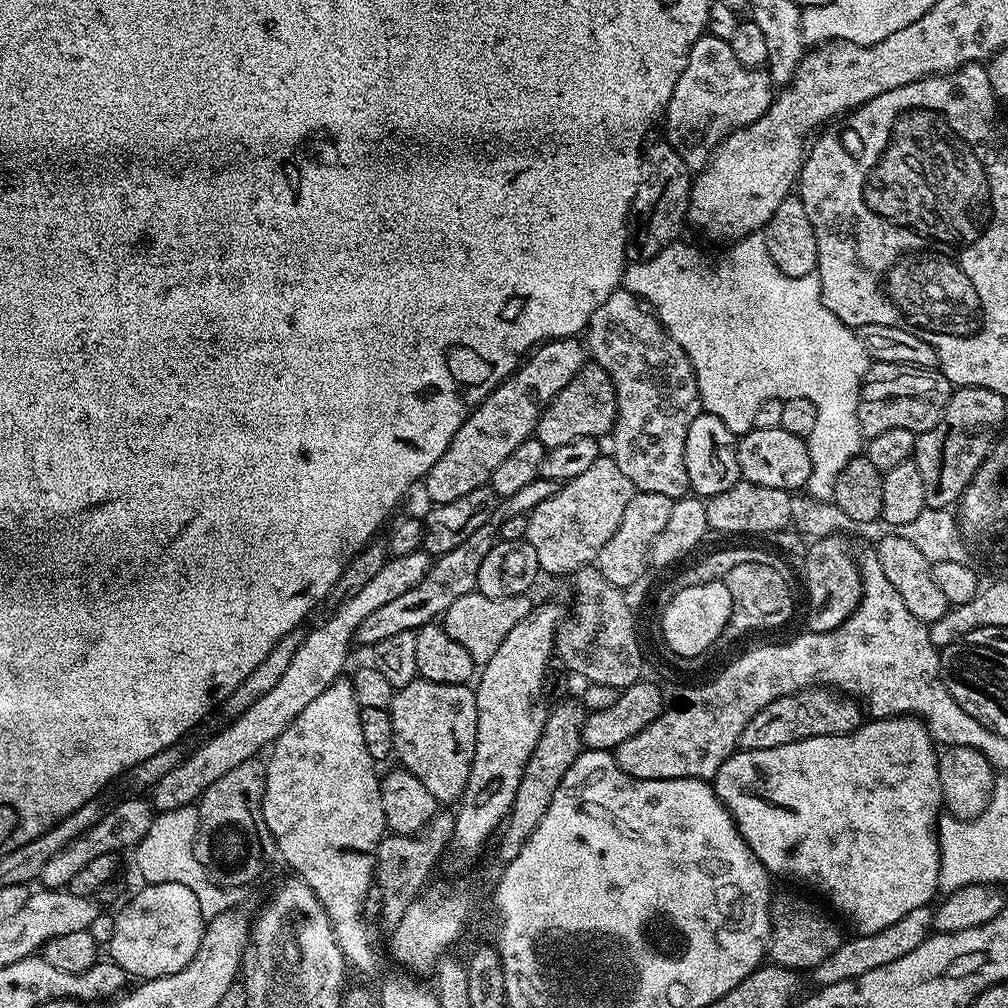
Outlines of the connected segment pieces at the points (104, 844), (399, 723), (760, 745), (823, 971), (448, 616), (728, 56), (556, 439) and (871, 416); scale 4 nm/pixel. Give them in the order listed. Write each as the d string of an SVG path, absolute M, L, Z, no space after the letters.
M134 798L120 803L110 815L108 813L101 817L100 823L92 827L91 830L73 841L67 848L50 860L43 867L41 885L48 890L62 890L73 885L78 874L94 862L95 858L100 858L104 854L118 854L120 850L128 848L135 849L145 838L146 833L152 828L156 817L155 807L147 799L140 800Z
M415 679L404 688L395 689L392 697L392 721L394 722L395 759L437 802L459 801L470 778L476 731L478 730L478 706L476 693L468 684L443 684Z
M805 690L783 696L770 703L742 730L739 747L750 750L766 750L790 742L805 740L811 736L842 736L845 732L854 732L862 723L862 708L855 699L836 690Z
M928 906L910 910L906 918L898 918L898 922L894 922L894 926L886 926L886 930L878 930L865 936L856 934L853 935L853 940L845 939L838 946L838 950L834 950L830 958L826 958L826 962L811 969L810 976L817 980L817 985L823 986L858 978L858 974L878 970L878 966L886 966L886 962L895 962L898 958L902 958L902 954L910 954L910 950L914 950L923 940L928 939L933 931L932 914L933 909Z
M473 591L457 598L450 607L444 612L442 617L442 626L446 630L446 634L450 634L450 638L454 638L454 642L466 646L466 650L470 650L470 658L474 658L474 662L478 666L483 666L486 662L490 662L490 658L494 658L494 650L498 650L498 646L502 646L502 638L506 638L506 634L510 634L510 630L514 630L514 626L518 626L518 622L522 622L522 618L526 618L526 614L530 614L534 607L534 600L531 595L525 594L514 597L504 598L488 598L480 591Z
M707 34L702 35L698 38L698 42L694 42L688 55L686 70L682 70L682 78L678 78L678 86L674 86L674 94L668 103L667 142L680 155L682 162L686 162L688 171L699 174L707 168L712 153L720 147L720 144L732 132L753 124L770 107L773 99L774 85L767 71L760 68L748 68L742 62L738 62L738 58L734 58L734 50L729 41Z
M591 362L585 363L584 369L557 396L543 405L540 420L536 424L534 438L542 442L545 450L554 446L563 446L566 442L574 442L574 438L595 436L604 438L616 425L616 391L602 366Z
M873 363L864 376L863 386L860 387L858 426L861 437L871 438L884 433L885 430L910 430L917 434L930 430L942 418L953 391L954 385L938 370L915 368L909 364Z

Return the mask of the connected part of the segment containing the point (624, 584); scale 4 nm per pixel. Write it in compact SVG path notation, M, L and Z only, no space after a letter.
M636 492L630 498L630 506L626 506L626 514L622 514L622 522L618 522L618 530L614 530L610 542L602 546L595 567L600 569L602 578L616 588L635 589L644 578L641 565L644 558L651 553L654 542L662 530L666 530L666 522L670 522L672 500L666 494L650 494Z

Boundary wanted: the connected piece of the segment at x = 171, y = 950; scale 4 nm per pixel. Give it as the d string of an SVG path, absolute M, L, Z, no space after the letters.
M182 883L148 884L138 895L127 901L125 908L124 912L118 912L115 915L115 931L108 948L114 954L113 961L118 966L120 964L128 973L136 976L135 979L160 979L170 973L177 973L196 956L204 940L206 917L201 910L197 895L188 886Z

